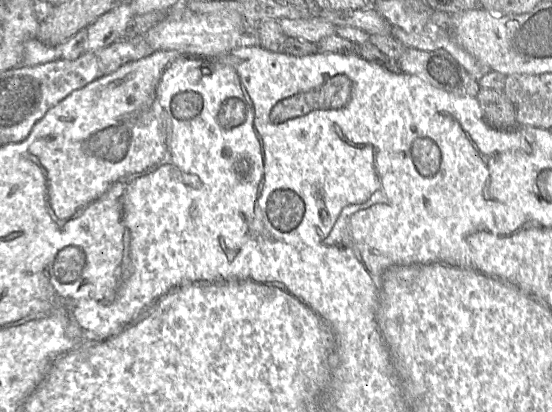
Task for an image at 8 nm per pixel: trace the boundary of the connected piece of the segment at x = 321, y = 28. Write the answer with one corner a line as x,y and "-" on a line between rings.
321,17
299,19
282,18
278,20
287,37
305,40
317,44
323,38
336,34
336,26

